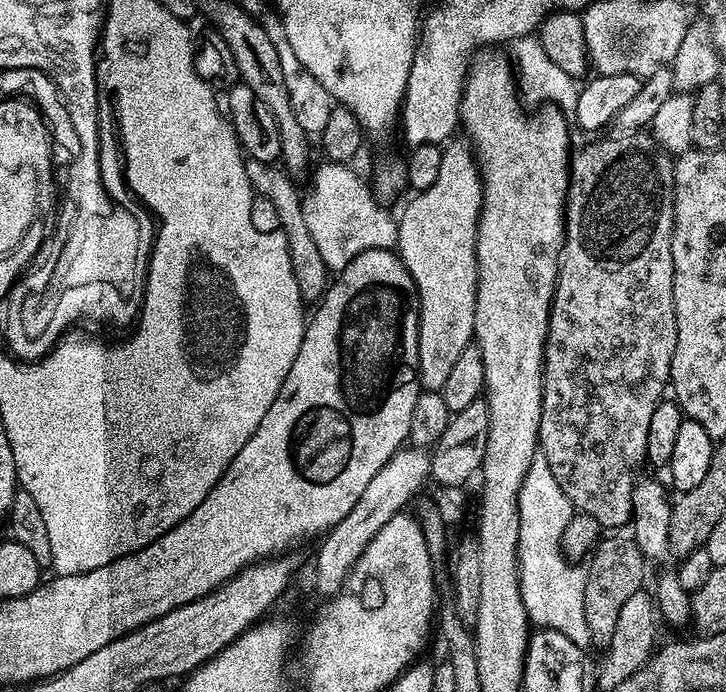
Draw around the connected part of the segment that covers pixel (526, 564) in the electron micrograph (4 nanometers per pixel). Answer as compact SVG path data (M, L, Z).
M540 454L532 461L522 482L518 498L520 529L518 530L518 562L520 563L520 593L529 621L537 629L553 628L566 634L570 642L587 649L592 644L590 626L586 626L587 571L568 559L562 548L562 534L570 526L574 509L570 498L562 494L562 486L554 482L546 458Z

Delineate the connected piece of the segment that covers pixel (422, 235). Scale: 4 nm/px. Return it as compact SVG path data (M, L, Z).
M456 138L444 148L442 154L442 166L438 170L438 178L434 181L434 186L430 186L424 192L415 193L411 197L413 200L404 208L404 213L398 216L399 228L397 230L397 242L395 247L401 262L406 266L406 270L414 278L416 283L416 295L420 305L420 325L418 326L418 379L420 387L425 392L440 392L446 386L446 378L449 377L454 362L458 362L462 350L466 350L468 345L474 340L474 306L476 305L476 283L478 282L478 270L476 269L476 235L478 234L478 222L480 221L480 211L484 201L484 182L480 178L480 165L476 162L476 154L472 151L471 143L464 138Z

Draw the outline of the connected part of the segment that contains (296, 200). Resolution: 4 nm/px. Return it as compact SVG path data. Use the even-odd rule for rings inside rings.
M245 159L244 169L248 175L253 193L274 202L274 206L278 210L281 225L286 229L288 237L290 262L294 270L294 278L298 282L300 299L305 302L319 301L324 293L328 291L330 271L326 262L323 261L322 255L318 252L318 246L314 244L314 239L310 236L309 227L306 226L301 204L302 192L296 189L295 182L297 181L283 167L276 164Z

